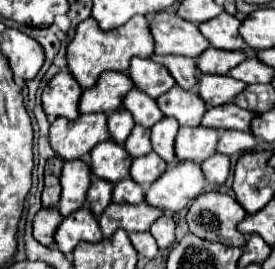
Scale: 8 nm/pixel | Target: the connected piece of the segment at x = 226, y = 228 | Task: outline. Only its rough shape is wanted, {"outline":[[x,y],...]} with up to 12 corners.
{"outline":[[221,192],[195,198],[189,232],[245,246],[243,206]]}

